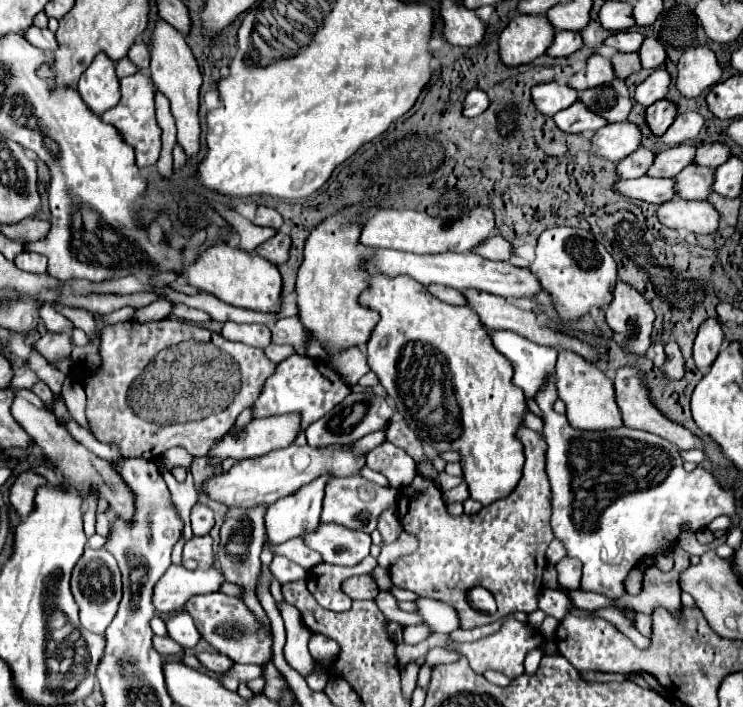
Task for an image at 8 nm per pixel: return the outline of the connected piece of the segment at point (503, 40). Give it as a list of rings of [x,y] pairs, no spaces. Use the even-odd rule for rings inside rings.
[[[518,14],[500,34],[500,58],[508,66],[528,64],[546,52],[554,42],[554,34],[546,14]]]

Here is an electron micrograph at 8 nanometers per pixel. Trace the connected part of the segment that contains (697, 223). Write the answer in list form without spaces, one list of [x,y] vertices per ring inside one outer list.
[[[674,200],[658,206],[658,220],[668,228],[684,228],[694,234],[714,234],[720,226],[720,212],[708,200]]]

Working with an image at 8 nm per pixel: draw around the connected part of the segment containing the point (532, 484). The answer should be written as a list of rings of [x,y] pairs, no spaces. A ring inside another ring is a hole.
[[[528,428],[518,430],[518,440],[522,442],[524,456],[526,456],[524,476],[520,478],[518,486],[506,498],[482,508],[478,514],[452,516],[448,512],[446,502],[442,500],[442,494],[440,494],[438,486],[434,484],[434,480],[424,478],[424,476],[416,476],[414,484],[402,488],[400,496],[398,496],[400,524],[406,532],[418,536],[420,546],[414,554],[402,556],[396,560],[396,564],[390,568],[390,578],[392,578],[394,586],[398,586],[398,588],[406,588],[406,590],[416,592],[418,596],[436,598],[446,604],[452,604],[452,608],[456,608],[456,612],[460,616],[462,628],[490,624],[516,611],[530,614],[534,610],[538,610],[538,592],[540,592],[542,574],[546,568],[544,552],[546,552],[548,544],[554,540],[554,532],[550,528],[550,484],[548,484],[546,472],[544,472],[546,444],[542,442],[540,434],[536,434]],[[476,584],[480,584],[492,592],[496,604],[498,604],[498,612],[487,615],[482,612],[474,612],[468,606],[466,594]]]

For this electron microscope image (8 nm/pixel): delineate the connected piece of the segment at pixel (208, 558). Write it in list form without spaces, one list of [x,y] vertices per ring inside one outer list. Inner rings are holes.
[[[210,534],[194,536],[192,540],[188,540],[183,548],[182,558],[184,561],[188,560],[188,558],[194,558],[200,564],[200,568],[212,566],[212,562],[214,562],[212,536]]]

